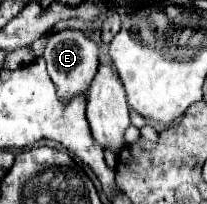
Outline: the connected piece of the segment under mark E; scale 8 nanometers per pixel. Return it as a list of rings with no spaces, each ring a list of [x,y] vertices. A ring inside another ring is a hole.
[[[59,30],[51,38],[47,38],[47,48],[45,48],[43,58],[47,62],[49,76],[51,76],[53,84],[57,86],[59,100],[67,104],[71,98],[75,98],[79,94],[87,94],[87,90],[93,82],[93,76],[97,72],[97,66],[99,66],[99,60],[97,60],[99,48],[93,40],[89,40],[79,30]]]

